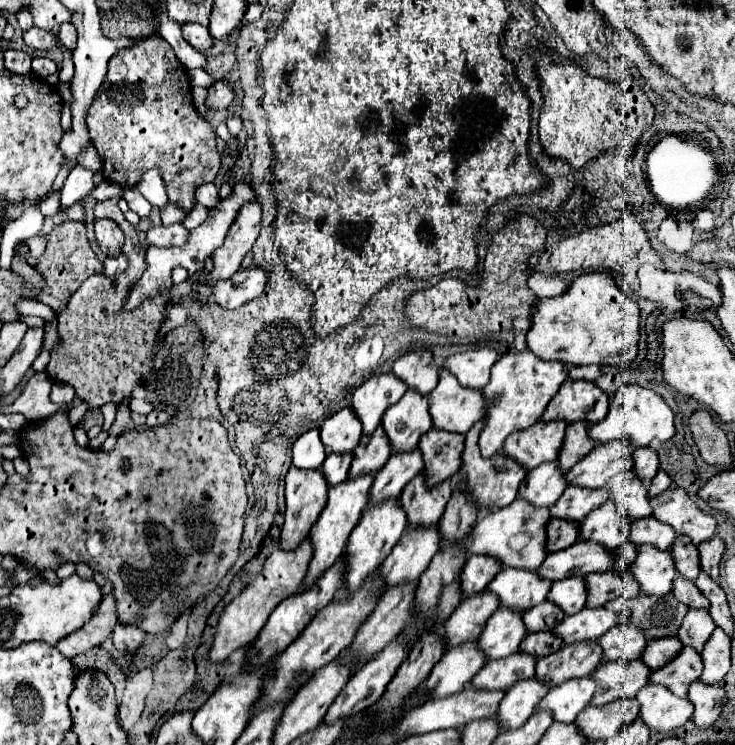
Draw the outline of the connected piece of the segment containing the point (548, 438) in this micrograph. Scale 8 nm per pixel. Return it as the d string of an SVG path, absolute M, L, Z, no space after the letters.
M538 422L528 430L516 430L516 434L504 442L504 454L520 462L526 470L552 462L562 448L566 426L566 422Z

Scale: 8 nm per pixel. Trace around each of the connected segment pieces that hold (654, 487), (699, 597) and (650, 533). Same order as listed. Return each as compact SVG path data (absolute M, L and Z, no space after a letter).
M658 470L658 474L652 478L652 482L650 482L650 490L648 490L648 494L650 496L658 496L660 492L664 492L666 488L670 488L672 486L672 478L670 478L670 474L668 472L664 472L664 470Z
M676 576L672 592L674 592L674 596L676 596L680 602L684 602L688 608L708 608L708 600L704 598L704 594L700 594L700 590L696 588L694 582L688 582L688 580Z
M648 516L648 518L640 518L632 522L632 530L630 530L630 540L636 546L642 544L652 544L660 550L670 550L672 542L676 538L676 532L672 530L672 526L658 522L656 518Z

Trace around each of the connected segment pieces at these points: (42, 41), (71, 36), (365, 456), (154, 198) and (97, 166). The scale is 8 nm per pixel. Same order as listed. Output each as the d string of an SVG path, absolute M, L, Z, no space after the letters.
M32 26L28 32L24 32L24 42L26 46L36 50L50 50L56 46L56 34L40 30L38 26Z
M66 22L66 24L60 24L60 40L64 42L64 46L68 48L68 50L74 50L76 48L76 38L78 38L78 34L76 34L76 28L70 24L70 22Z
M380 426L368 434L368 438L360 438L360 446L352 452L354 460L350 466L350 478L358 478L364 474L374 474L382 468L382 464L390 458L392 448L388 446L388 438L384 438L384 430Z
M156 168L148 170L148 172L142 176L142 180L140 180L140 184L136 186L136 190L138 190L150 204L154 204L154 206L158 206L158 208L162 208L162 206L168 202L168 196L166 196L166 188L164 188L164 182L162 182L160 170L156 170Z
M93 144L83 149L78 157L78 163L92 172L102 169L102 159Z

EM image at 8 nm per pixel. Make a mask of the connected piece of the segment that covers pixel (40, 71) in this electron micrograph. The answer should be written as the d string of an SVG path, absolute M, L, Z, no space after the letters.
M42 56L32 60L32 74L34 74L34 76L46 78L46 76L50 76L50 74L54 74L54 72L56 72L54 60L48 60L48 58L42 58Z

